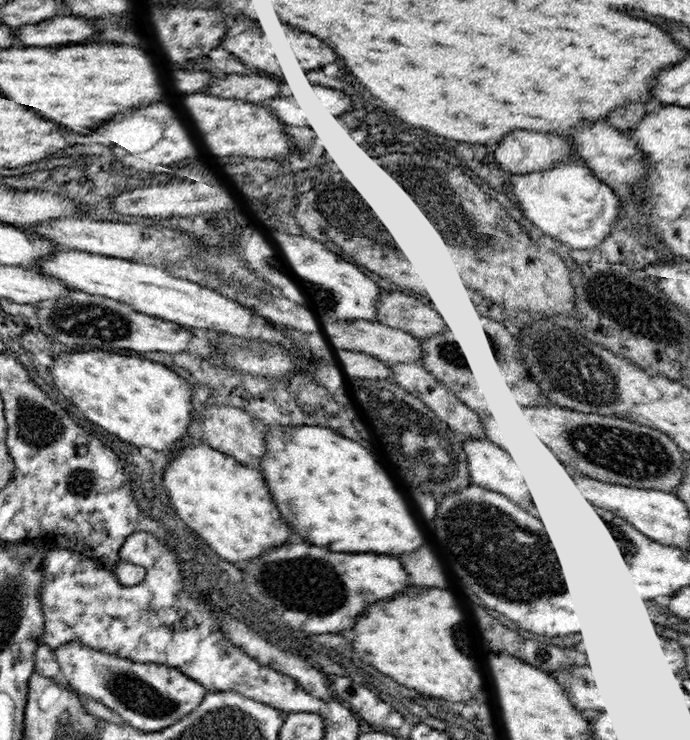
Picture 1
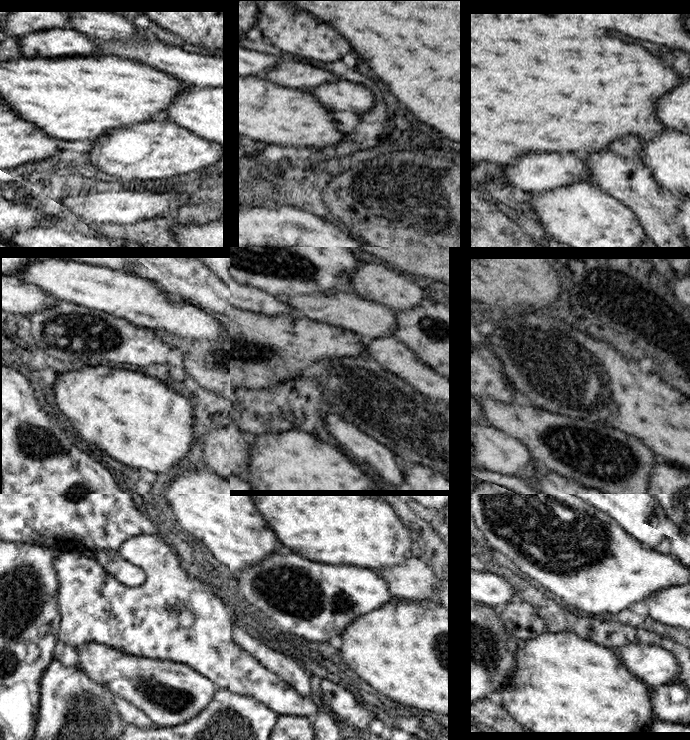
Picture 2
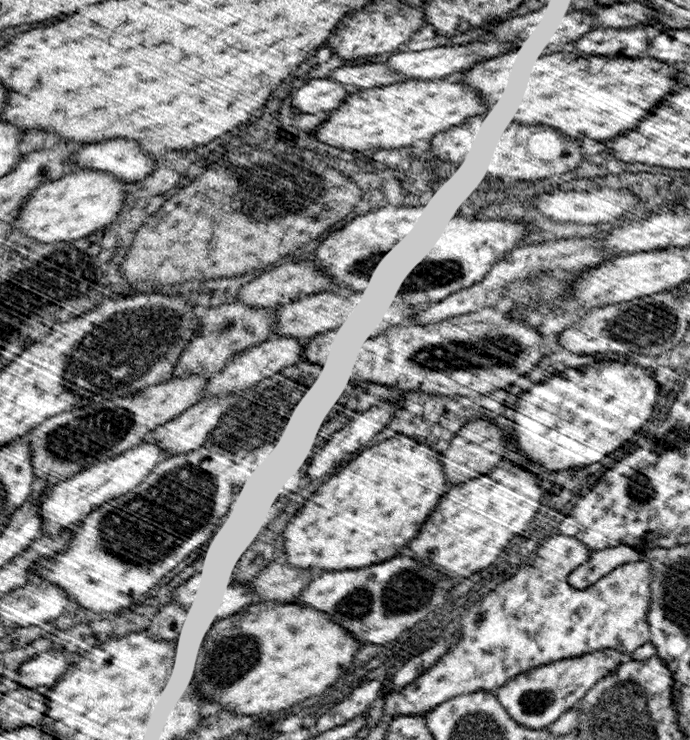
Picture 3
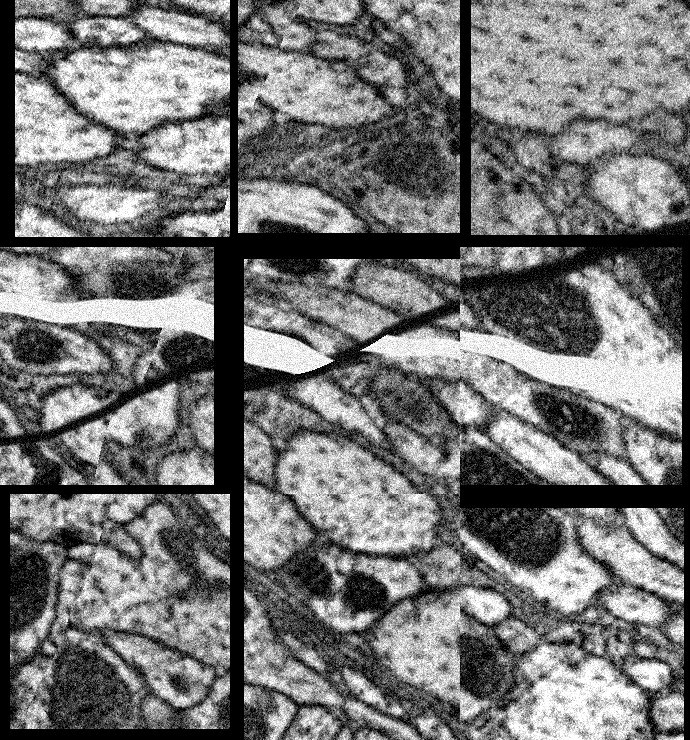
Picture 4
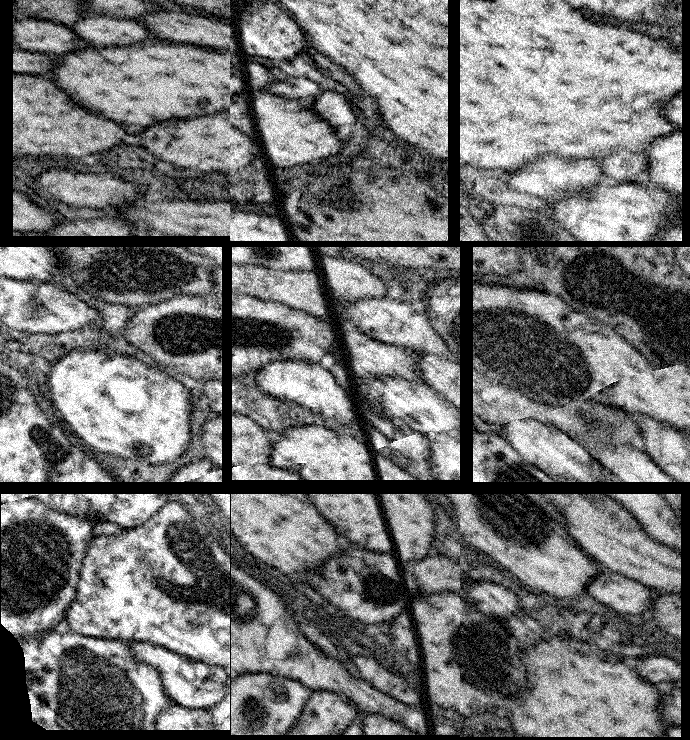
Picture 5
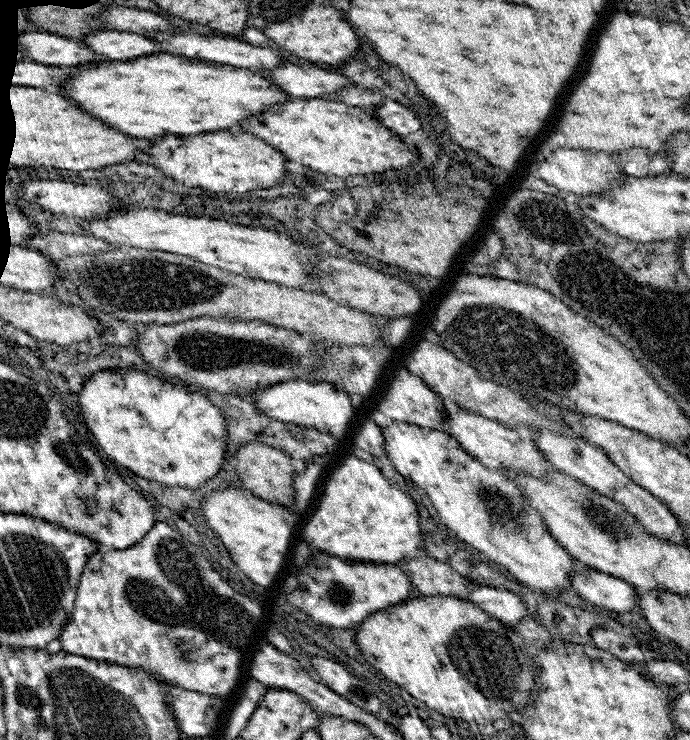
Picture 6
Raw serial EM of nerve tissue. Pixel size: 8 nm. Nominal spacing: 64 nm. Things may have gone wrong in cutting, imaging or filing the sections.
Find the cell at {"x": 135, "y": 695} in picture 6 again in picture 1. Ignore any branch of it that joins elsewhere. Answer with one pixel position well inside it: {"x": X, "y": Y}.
{"x": 56, "y": 727}

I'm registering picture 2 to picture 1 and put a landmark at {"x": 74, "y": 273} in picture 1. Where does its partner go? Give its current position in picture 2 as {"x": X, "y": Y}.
{"x": 77, "y": 285}

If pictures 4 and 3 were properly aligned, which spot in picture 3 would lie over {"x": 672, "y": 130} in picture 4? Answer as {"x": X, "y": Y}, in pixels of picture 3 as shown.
{"x": 24, "y": 153}

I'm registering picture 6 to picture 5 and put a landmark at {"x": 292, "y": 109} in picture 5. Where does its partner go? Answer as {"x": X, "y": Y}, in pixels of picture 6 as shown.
{"x": 347, "y": 115}

